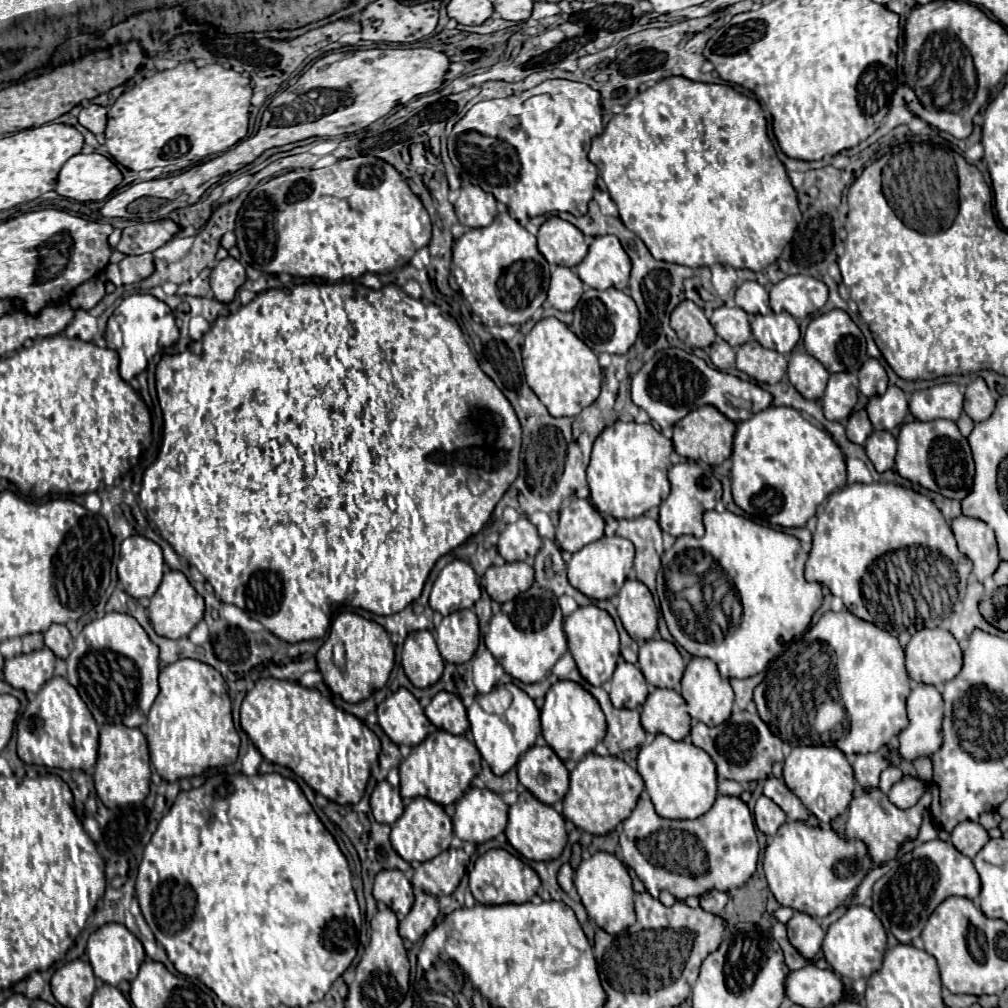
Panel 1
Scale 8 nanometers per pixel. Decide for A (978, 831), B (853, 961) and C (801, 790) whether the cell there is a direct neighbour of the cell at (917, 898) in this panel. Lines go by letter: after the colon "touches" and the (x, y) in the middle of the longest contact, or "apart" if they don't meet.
A: touches (960, 851)
B: touches (879, 918)
C: apart

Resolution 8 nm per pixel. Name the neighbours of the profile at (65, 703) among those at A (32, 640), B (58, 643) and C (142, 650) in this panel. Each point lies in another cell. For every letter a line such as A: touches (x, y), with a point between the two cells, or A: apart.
A: apart
B: apart
C: touches (82, 699)

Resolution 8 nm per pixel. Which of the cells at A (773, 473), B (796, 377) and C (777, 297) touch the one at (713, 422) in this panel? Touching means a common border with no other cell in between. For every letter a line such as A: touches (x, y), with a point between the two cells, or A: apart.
A: touches (732, 442)
B: apart
C: apart

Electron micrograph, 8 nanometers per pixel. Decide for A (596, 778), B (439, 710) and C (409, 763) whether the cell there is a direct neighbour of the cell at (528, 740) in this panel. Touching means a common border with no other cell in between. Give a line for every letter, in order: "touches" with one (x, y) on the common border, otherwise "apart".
A: apart
B: touches (468, 721)
C: touches (477, 748)

